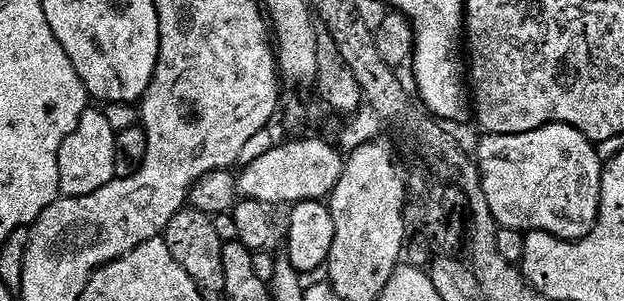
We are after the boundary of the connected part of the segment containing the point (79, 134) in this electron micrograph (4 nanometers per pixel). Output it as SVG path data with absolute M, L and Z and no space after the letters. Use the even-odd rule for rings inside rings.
M86 108L79 119L79 127L59 147L59 187L63 197L82 197L99 191L115 179L117 173L117 132L107 123L107 115L100 108Z

